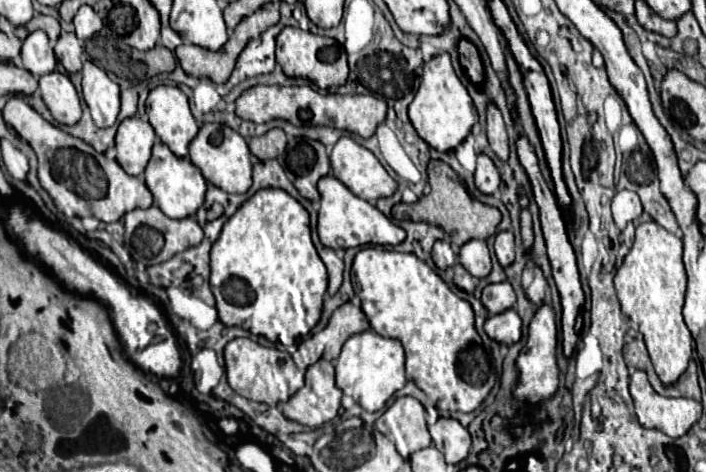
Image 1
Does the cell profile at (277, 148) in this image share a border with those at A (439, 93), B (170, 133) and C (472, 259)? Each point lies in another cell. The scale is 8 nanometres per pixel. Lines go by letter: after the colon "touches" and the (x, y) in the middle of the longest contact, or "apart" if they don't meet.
A: apart
B: apart
C: apart

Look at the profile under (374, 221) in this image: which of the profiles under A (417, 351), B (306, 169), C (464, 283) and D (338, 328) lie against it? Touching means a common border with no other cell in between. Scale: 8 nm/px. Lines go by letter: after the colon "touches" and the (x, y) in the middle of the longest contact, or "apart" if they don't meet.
A: touches (374, 245)
B: touches (317, 187)
C: apart
D: apart

